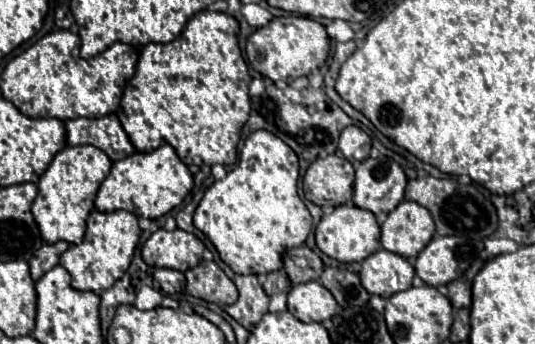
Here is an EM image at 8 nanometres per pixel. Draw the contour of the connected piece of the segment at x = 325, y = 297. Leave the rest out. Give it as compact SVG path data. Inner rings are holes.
M319 281L293 285L289 291L287 305L289 305L289 313L293 313L297 319L305 323L331 319L337 309L337 301Z

